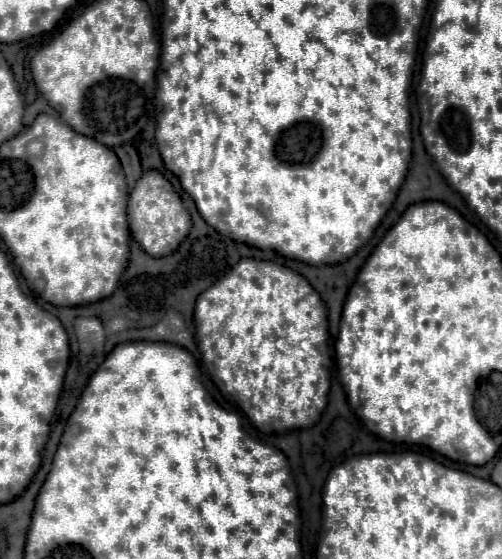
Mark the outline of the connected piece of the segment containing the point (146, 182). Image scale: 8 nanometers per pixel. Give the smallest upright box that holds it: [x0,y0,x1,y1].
[127,171,189,257]

